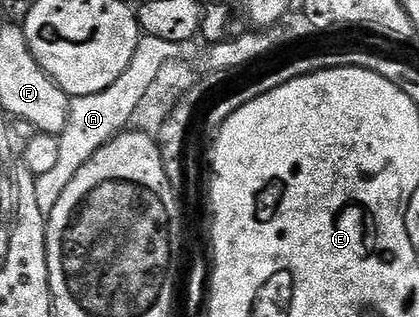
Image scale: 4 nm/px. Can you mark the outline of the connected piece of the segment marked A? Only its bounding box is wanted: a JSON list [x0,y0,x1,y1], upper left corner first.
[34,34,189,216]

